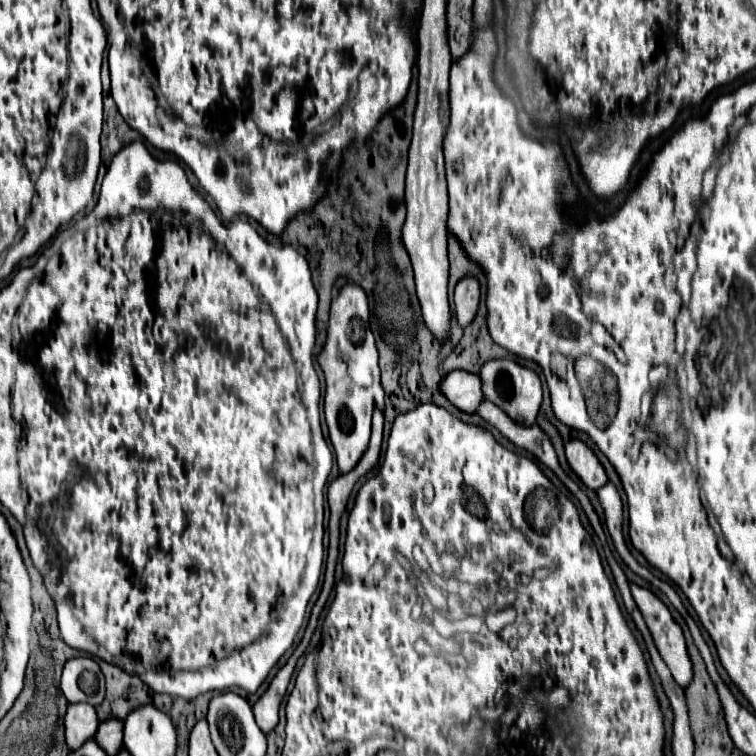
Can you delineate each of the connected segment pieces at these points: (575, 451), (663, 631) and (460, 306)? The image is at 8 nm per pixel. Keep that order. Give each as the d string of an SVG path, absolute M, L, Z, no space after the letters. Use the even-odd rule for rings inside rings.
M572 439L564 447L566 459L570 469L578 475L578 479L592 491L598 491L600 487L606 485L606 473L596 455L578 439Z
M630 583L630 593L638 609L642 611L642 617L646 619L654 645L658 647L658 653L664 659L664 663L670 667L674 681L680 687L686 687L692 679L692 663L686 653L682 629L672 619L668 607L652 591L638 587L636 583Z
M466 277L456 285L454 291L454 307L456 307L456 321L460 327L466 327L476 311L478 311L478 301L480 301L480 287L474 277Z

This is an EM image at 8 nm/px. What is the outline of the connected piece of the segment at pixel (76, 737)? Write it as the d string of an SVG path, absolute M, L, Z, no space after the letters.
M70 703L66 717L64 717L64 737L66 737L66 745L74 751L78 747L82 747L82 743L86 739L92 739L94 733L98 731L98 715L96 709L88 703Z

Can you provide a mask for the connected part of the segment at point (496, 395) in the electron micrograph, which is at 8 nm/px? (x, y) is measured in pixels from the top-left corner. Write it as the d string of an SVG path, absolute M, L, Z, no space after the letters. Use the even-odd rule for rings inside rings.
M496 359L496 361L486 361L478 377L482 381L482 393L486 401L502 407L502 411L506 411L506 415L510 415L510 419L514 419L516 423L520 423L522 419L522 425L526 427L534 425L542 403L542 383L532 369L522 367L512 359Z

